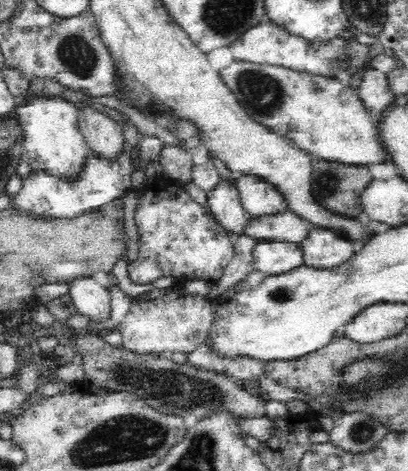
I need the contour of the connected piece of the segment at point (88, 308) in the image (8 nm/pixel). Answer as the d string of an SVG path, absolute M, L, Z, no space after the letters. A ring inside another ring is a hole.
M77 276L68 283L68 293L74 298L80 314L89 317L109 317L109 290L91 277Z

